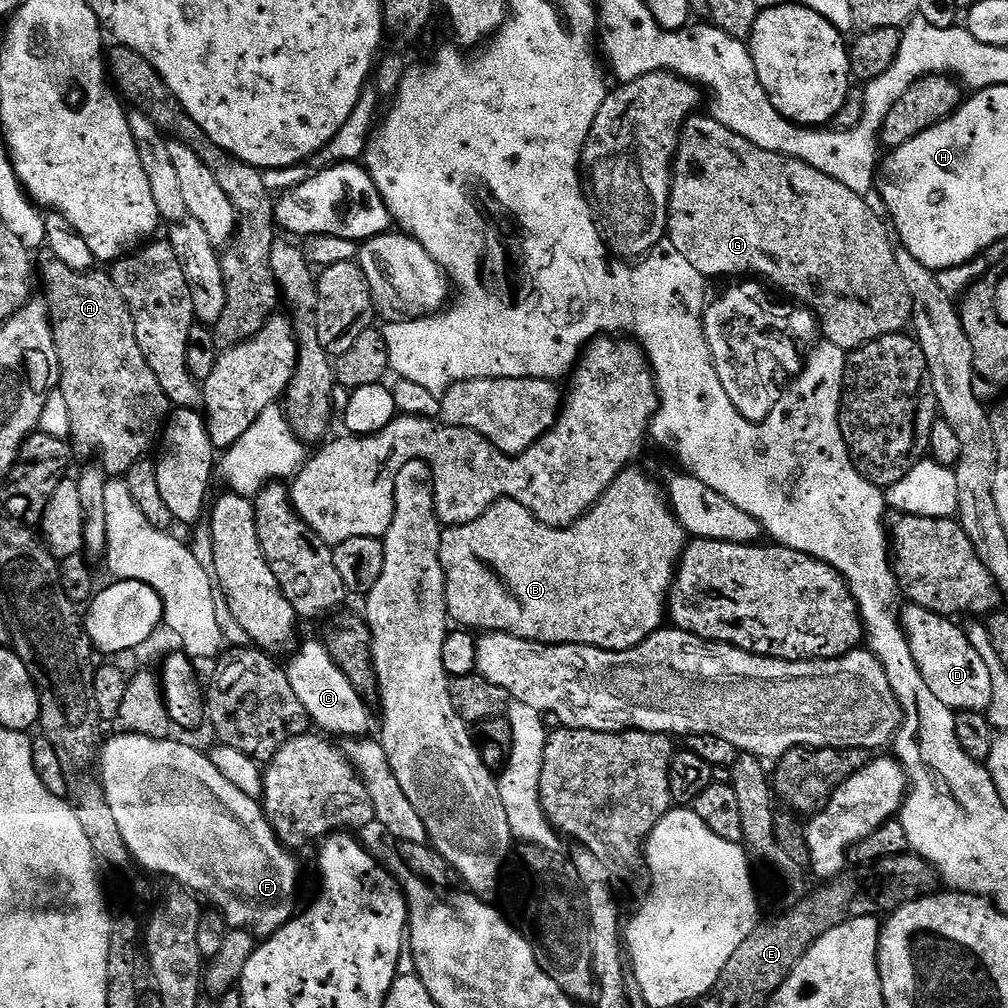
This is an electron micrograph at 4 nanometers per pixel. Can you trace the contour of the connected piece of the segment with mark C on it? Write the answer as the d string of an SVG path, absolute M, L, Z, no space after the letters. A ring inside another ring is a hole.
M308 640L300 648L296 661L287 665L288 681L294 686L294 694L298 694L298 702L306 710L309 721L316 724L321 733L337 738L364 738L372 728L372 716L368 713L365 697L358 694L358 690L342 670L334 662L327 647L316 640Z

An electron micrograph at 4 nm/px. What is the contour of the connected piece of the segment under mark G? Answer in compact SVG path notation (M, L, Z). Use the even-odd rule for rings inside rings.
M700 115L689 116L681 128L680 142L672 166L673 182L672 193L668 196L666 238L672 243L674 250L678 250L678 254L683 254L686 257L686 262L690 262L690 266L694 266L694 270L698 270L706 278L712 278L712 276L759 278L765 285L775 289L777 293L779 293L778 291L785 292L789 296L785 296L789 301L808 309L816 317L816 323L823 339L829 344L838 346L846 354L854 351L855 348L866 346L886 334L904 332L909 327L912 318L912 299L900 273L896 257L898 248L890 235L889 225L885 223L882 216L882 221L880 221L879 214L868 205L869 201L863 196L854 194L854 190L850 190L850 186L842 186L842 182L834 182L834 178L830 178L830 174L822 174L822 170L814 170L814 166L810 166L798 158L762 150L758 146L754 146L754 142L746 142L746 138L742 138L742 134L734 134L734 130L722 126L722 122L715 120L712 115Z

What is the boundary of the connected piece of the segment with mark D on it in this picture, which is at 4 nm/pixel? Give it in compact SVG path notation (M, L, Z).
M908 604L903 611L900 612L900 625L904 628L904 637L908 640L908 646L910 648L910 654L914 656L914 662L918 664L918 670L922 670L922 678L926 681L926 686L930 686L930 690L934 693L934 698L938 698L938 702L942 702L942 706L951 708L953 712L983 712L985 713L987 708L991 706L991 684L989 667L982 662L981 657L974 648L972 648L968 641L968 633L963 627L959 628L959 623L953 622L949 617L939 616L934 614L930 610L926 610L922 606L917 604Z

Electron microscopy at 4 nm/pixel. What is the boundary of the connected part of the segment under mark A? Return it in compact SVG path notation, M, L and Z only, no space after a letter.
M44 254L38 260L38 280L44 283L42 299L52 320L54 346L60 363L58 388L70 412L71 443L76 443L84 452L93 452L100 459L97 460L99 467L109 477L120 478L128 473L134 462L145 459L151 448L153 451L170 415L170 405L138 346L134 318L122 294L118 294L118 286L114 286L107 271L100 271L75 272L51 254Z

